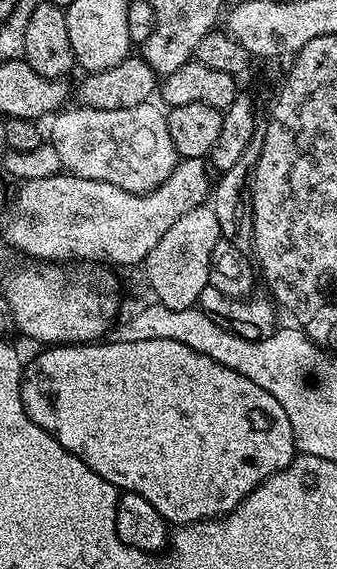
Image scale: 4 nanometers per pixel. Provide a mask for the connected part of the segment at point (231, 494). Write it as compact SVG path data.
M94 341L84 345L53 345L42 355L37 355L33 360L26 362L21 377L21 400L25 406L25 412L42 429L49 432L63 445L63 449L70 451L75 457L79 457L99 477L103 477L112 487L122 492L130 491L139 497L147 497L155 509L173 525L192 525L207 519L224 517L234 511L238 505L248 497L258 485L275 472L282 471L293 460L295 444L293 430L287 413L283 413L283 405L267 393L267 389L259 389L255 381L247 381L239 373L211 361L203 353L183 345L179 341L131 341L130 343L118 343L116 341Z

